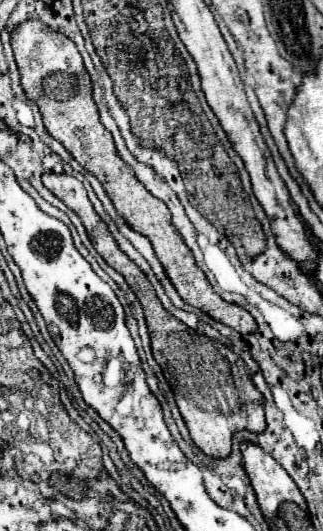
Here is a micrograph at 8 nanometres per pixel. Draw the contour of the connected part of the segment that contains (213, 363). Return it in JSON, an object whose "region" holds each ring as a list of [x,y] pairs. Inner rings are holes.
{"region":[[[43,174],[43,184],[81,218],[95,250],[103,256],[103,260],[111,268],[115,268],[117,272],[121,272],[125,276],[127,284],[141,300],[143,310],[145,310],[145,320],[149,326],[149,334],[151,334],[153,356],[159,362],[167,382],[171,384],[177,406],[181,410],[181,416],[189,428],[189,434],[191,434],[195,446],[207,456],[227,458],[231,454],[231,438],[235,432],[249,430],[249,432],[261,434],[267,428],[265,398],[255,388],[251,374],[249,374],[249,382],[247,382],[247,364],[229,346],[191,330],[189,326],[185,326],[181,320],[177,320],[163,308],[163,304],[157,298],[147,276],[117,246],[107,224],[97,216],[93,204],[87,198],[87,190],[83,188],[83,184],[77,178],[69,176],[69,174]]]}

